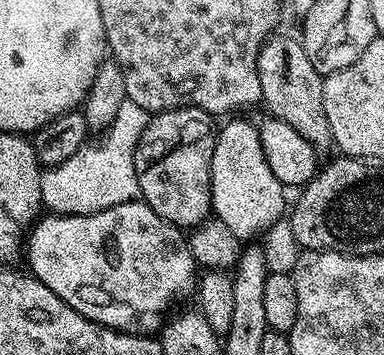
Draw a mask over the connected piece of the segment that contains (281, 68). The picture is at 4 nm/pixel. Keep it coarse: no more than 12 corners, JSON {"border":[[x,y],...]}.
{"border":[[267,38],[262,103],[317,149],[333,146],[324,76],[299,38]]}

